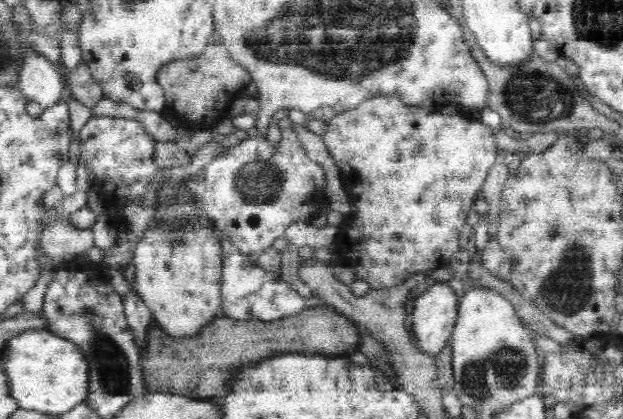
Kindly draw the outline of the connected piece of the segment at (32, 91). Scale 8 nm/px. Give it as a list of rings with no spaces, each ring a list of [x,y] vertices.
[[[45,57],[27,59],[22,73],[19,90],[30,101],[36,101],[44,109],[62,101],[65,82],[50,60]]]

